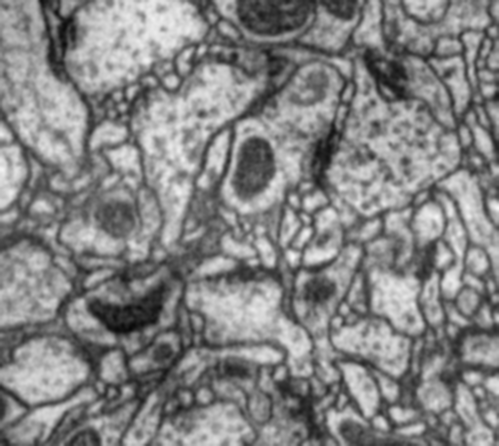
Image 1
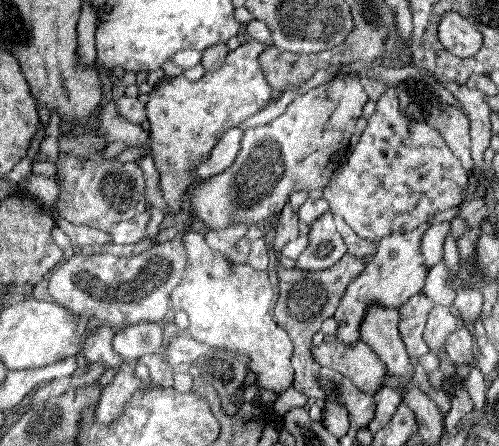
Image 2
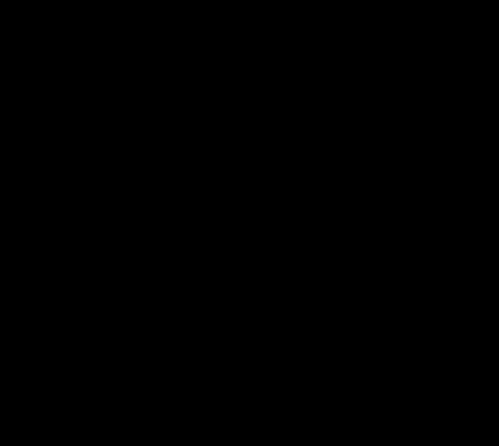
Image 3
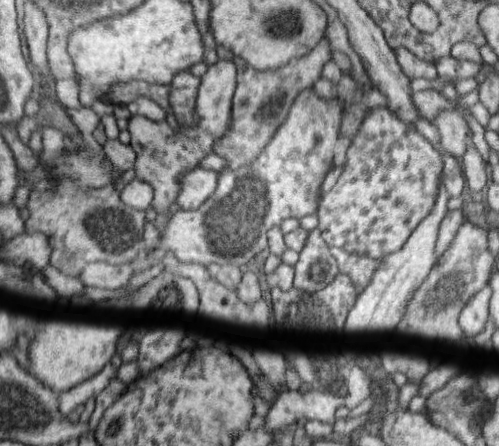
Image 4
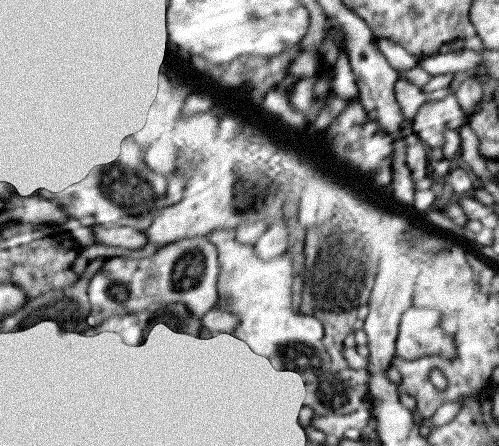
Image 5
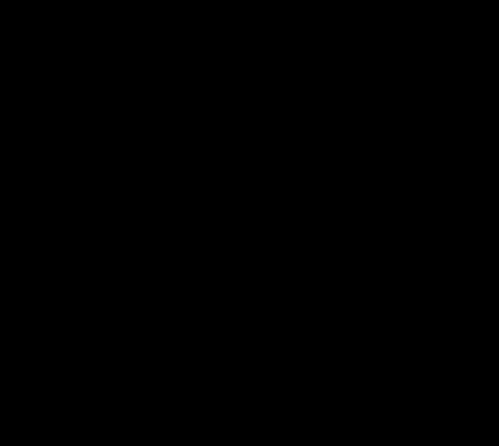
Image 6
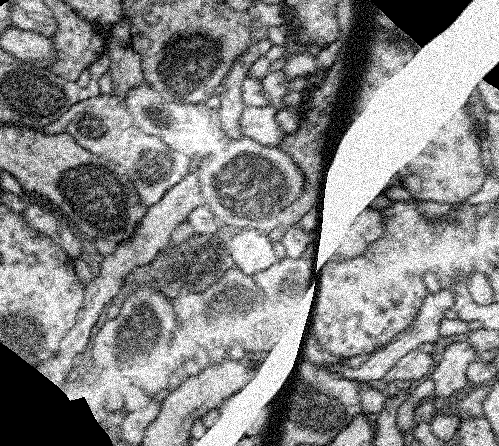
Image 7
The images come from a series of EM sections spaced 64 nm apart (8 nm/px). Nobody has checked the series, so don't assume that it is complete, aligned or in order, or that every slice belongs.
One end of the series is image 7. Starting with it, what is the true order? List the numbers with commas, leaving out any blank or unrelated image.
7, 5, 4, 2, 1

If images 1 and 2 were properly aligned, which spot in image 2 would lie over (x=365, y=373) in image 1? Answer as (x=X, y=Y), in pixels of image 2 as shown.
(x=339, y=390)

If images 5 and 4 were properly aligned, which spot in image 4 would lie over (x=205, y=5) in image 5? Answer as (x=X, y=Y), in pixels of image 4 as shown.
(x=244, y=10)

